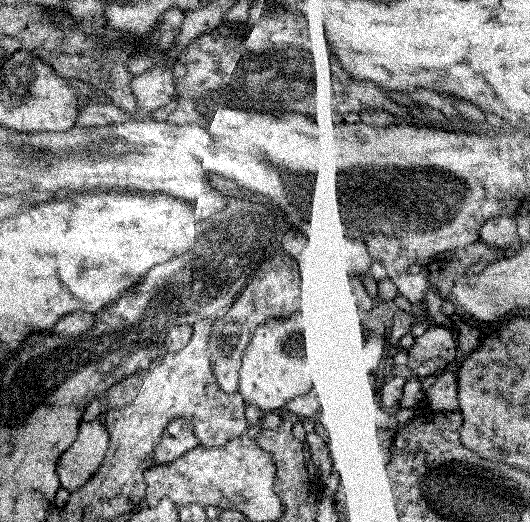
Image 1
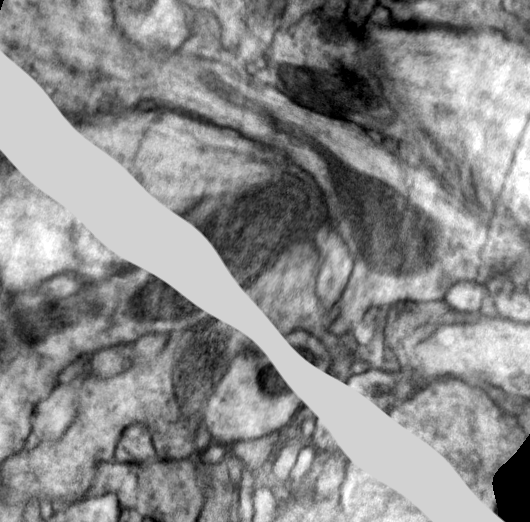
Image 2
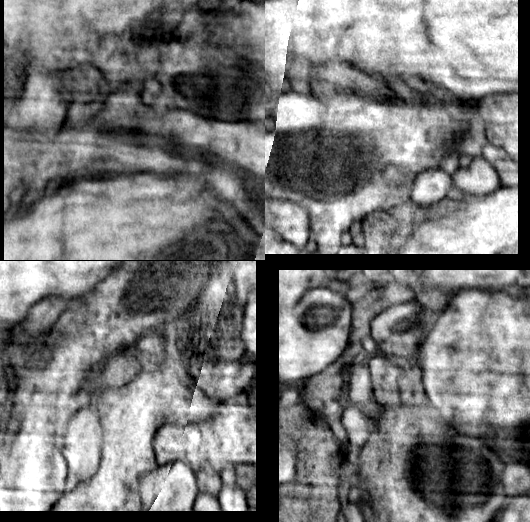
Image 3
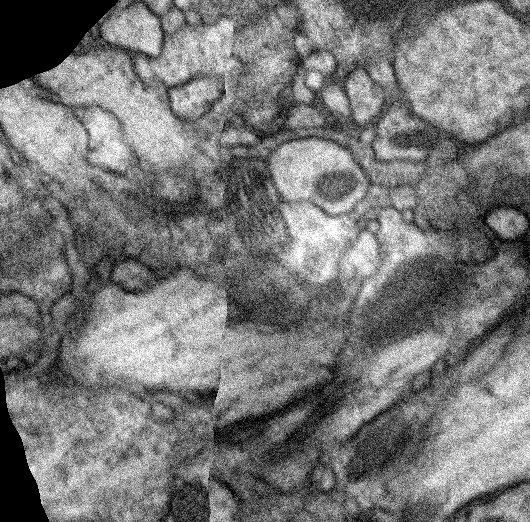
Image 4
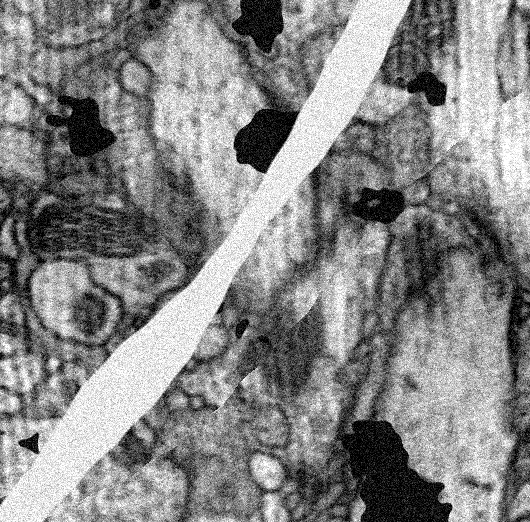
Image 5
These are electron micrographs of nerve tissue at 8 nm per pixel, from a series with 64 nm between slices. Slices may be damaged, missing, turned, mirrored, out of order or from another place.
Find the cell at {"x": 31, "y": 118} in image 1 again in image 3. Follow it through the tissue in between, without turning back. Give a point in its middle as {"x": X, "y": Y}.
{"x": 25, "y": 100}

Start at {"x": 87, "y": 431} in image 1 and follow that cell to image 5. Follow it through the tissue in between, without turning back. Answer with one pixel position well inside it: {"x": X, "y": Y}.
{"x": 6, "y": 104}

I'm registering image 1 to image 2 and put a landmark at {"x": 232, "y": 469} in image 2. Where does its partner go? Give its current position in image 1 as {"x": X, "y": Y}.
{"x": 294, "y": 428}

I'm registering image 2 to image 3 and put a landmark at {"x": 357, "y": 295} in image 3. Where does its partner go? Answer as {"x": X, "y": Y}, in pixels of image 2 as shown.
{"x": 340, "y": 351}

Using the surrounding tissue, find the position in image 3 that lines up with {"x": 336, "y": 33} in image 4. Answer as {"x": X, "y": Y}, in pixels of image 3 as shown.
{"x": 392, "y": 451}

